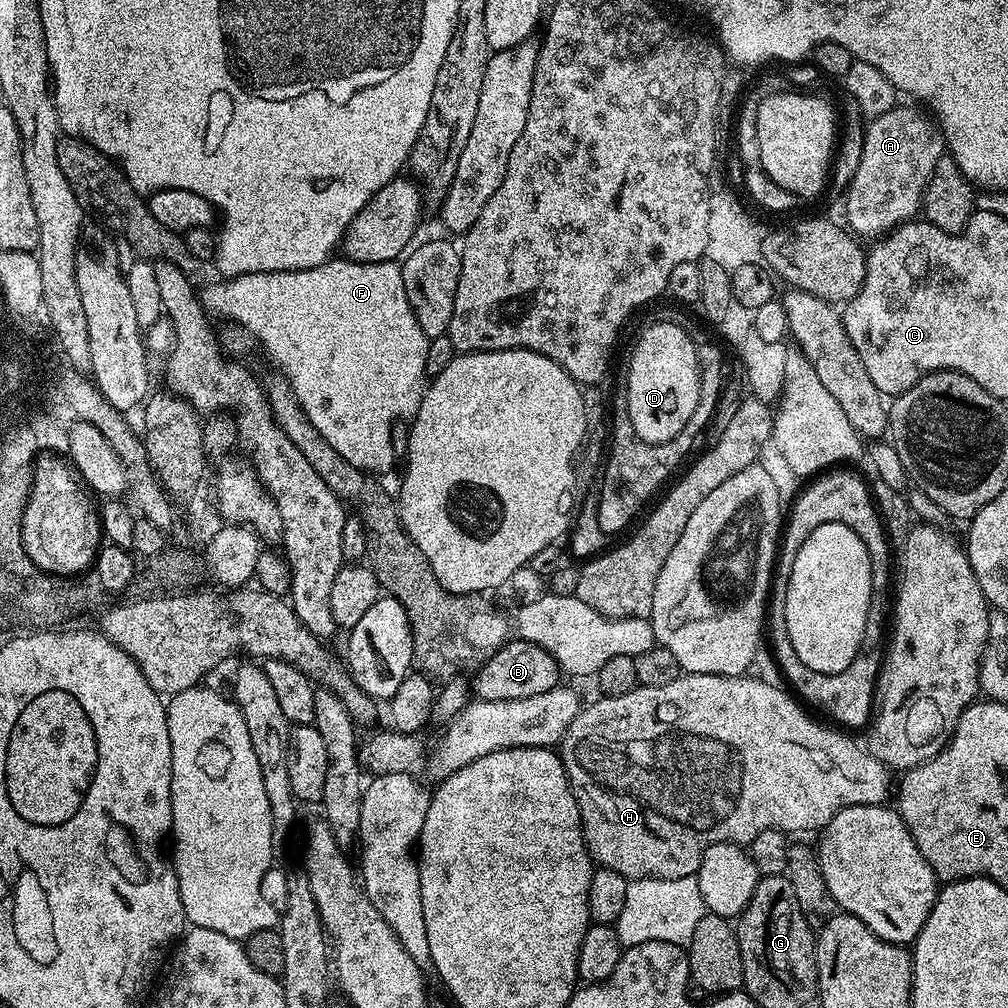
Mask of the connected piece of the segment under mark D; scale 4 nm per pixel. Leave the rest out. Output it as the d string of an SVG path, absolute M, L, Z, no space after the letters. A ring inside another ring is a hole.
M664 320L661 324L652 324L636 340L632 348L632 357L628 360L628 409L630 410L630 422L634 426L634 434L651 444L670 442L686 422L690 422L690 414L700 401L700 359L696 353L697 341L688 337L684 328Z

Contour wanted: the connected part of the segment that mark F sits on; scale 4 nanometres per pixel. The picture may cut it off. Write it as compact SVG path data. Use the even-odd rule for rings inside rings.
M333 258L326 264L319 264L317 268L307 268L306 270L298 270L297 272L259 272L258 274L246 274L245 276L224 278L221 279L221 281L221 284L212 284L205 292L201 291L199 293L200 302L204 305L205 309L207 309L213 317L215 317L214 315L221 316L222 319L228 320L224 322L231 322L233 325L239 326L243 331L248 333L249 337L254 338L255 343L257 340L257 342L268 351L269 358L280 367L279 375L287 380L288 385L294 390L294 394L298 398L298 402L301 404L301 408L305 412L306 418L308 418L314 428L318 430L318 434L320 434L322 438L324 438L326 442L328 442L330 446L350 464L350 466L360 468L362 472L369 474L379 474L378 472L386 471L392 464L392 427L395 426L396 419L398 419L399 416L408 416L407 418L415 417L418 406L420 405L420 399L424 397L424 389L426 387L426 377L424 374L426 370L426 350L428 349L428 341L430 339L422 330L422 326L418 326L418 318L414 318L414 310L406 298L406 286L402 282L401 265L394 260L374 262L373 264L353 264L352 261L347 258Z

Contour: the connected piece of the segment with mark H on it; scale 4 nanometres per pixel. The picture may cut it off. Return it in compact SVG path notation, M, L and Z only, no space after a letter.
M693 672L680 675L674 682L666 682L666 686L649 688L638 686L626 694L601 695L600 700L594 701L593 704L585 703L574 718L574 722L570 722L564 737L560 739L558 755L572 784L572 793L576 795L580 824L584 827L584 840L588 843L593 861L610 870L618 870L618 874L622 874L630 882L646 878L686 878L696 875L706 850L712 844L729 843L748 846L754 838L758 838L758 834L762 834L762 830L767 828L777 828L779 832L785 834L804 831L815 833L825 828L830 818L834 818L834 814L838 814L838 810L846 806L887 805L894 796L894 776L888 765L883 764L861 745L860 749L848 737L851 735L847 731L829 726L827 723L819 724L815 720L817 719L815 715L807 716L803 712L805 709L801 701L795 695L785 692L772 684L767 684L764 680L755 680L752 674L715 676Z

